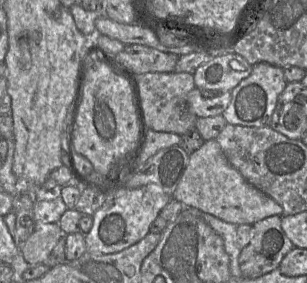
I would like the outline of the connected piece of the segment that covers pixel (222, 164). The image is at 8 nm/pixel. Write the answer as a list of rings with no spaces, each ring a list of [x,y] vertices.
[[[215,139],[205,141],[189,155],[188,165],[172,198],[236,226],[253,225],[270,216],[284,215],[283,208],[274,199],[248,183],[229,163]]]

